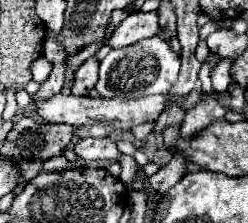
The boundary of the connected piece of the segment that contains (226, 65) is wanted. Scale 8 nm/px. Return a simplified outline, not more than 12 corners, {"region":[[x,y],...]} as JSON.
{"region":[[222,59],[212,71],[212,87],[228,91],[230,59]]}

